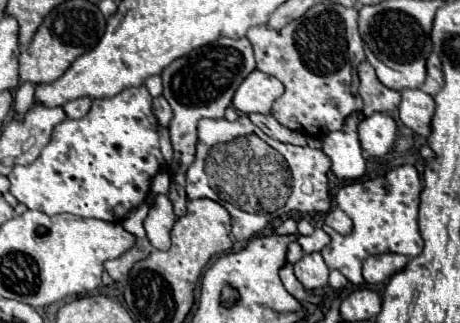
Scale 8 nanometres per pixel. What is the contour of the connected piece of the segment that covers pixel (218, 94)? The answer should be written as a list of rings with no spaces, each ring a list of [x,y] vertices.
[[[219,38],[213,44],[201,46],[175,62],[171,62],[163,72],[163,98],[169,102],[173,110],[173,118],[169,124],[171,144],[173,144],[173,160],[171,160],[171,188],[169,200],[175,208],[177,216],[187,212],[187,196],[185,196],[185,172],[193,164],[195,144],[197,144],[197,122],[201,118],[223,118],[225,108],[231,104],[235,90],[255,70],[253,46],[247,38],[231,40]]]

